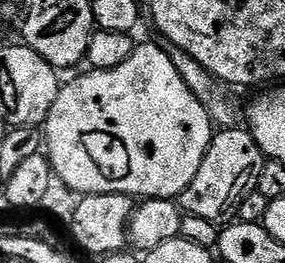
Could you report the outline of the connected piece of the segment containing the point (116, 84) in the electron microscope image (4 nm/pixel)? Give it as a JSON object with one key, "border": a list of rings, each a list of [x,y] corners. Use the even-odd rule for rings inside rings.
{"border":[[[158,43],[152,45],[139,44],[120,63],[120,67],[111,69],[96,69],[86,71],[83,77],[78,77],[75,81],[70,81],[59,88],[56,95],[56,103],[52,103],[52,111],[46,116],[44,122],[44,149],[50,159],[50,166],[54,169],[54,176],[59,182],[63,181],[70,189],[75,189],[78,195],[89,195],[92,193],[124,193],[134,199],[149,199],[152,197],[164,197],[167,199],[181,198],[182,192],[196,179],[198,163],[204,159],[204,155],[210,146],[212,136],[212,122],[205,107],[198,101],[196,95],[192,93],[181,79],[180,74],[174,68],[171,59],[165,54]]]}

